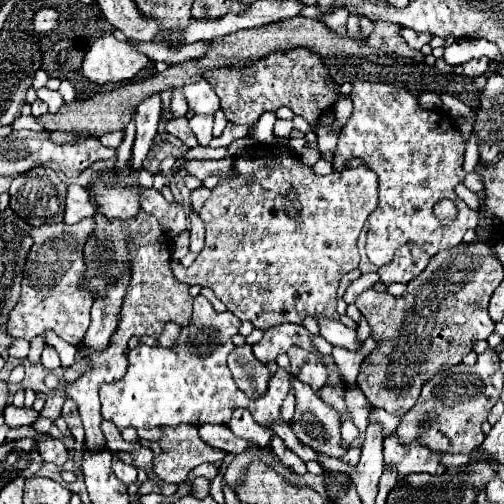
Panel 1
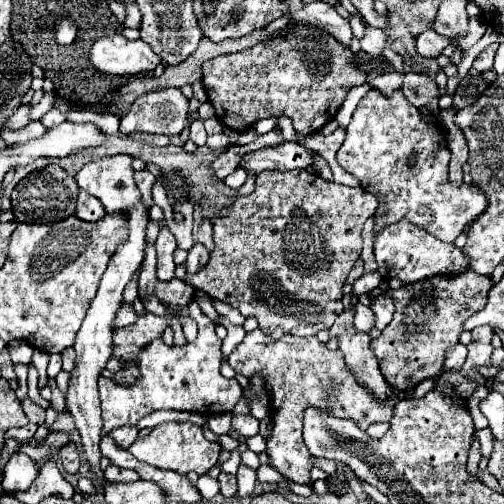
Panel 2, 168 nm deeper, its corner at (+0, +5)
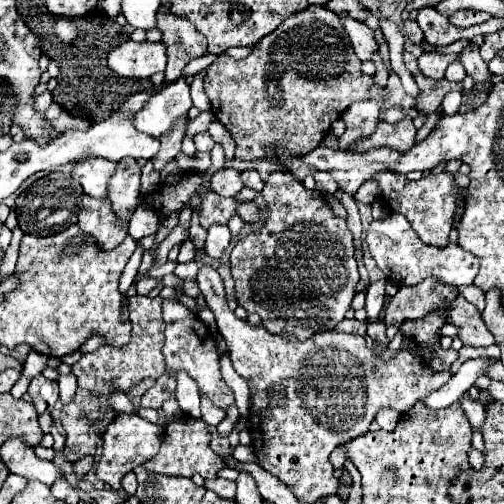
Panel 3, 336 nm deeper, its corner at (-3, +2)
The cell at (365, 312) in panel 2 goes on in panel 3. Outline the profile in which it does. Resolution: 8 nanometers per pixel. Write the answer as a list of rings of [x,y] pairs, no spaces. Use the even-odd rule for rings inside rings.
[[[375,322],[375,324],[369,324],[367,326],[367,334],[377,342],[377,344],[389,344],[387,336],[385,336],[385,324],[383,322]]]

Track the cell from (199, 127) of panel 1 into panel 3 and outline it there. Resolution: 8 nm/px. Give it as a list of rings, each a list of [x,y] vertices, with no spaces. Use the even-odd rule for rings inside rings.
[[[199,132],[199,134],[195,136],[195,146],[197,146],[199,152],[209,152],[209,150],[213,150],[215,142],[213,142],[213,138],[209,136],[209,132]]]

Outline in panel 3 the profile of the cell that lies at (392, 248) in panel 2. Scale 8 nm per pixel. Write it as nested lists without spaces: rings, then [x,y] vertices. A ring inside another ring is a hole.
[[[389,214],[385,220],[373,220],[369,224],[365,242],[377,266],[385,272],[387,280],[397,286],[415,286],[429,276],[435,276],[451,286],[463,286],[473,284],[479,272],[479,258],[475,258],[471,252],[465,252],[461,246],[453,242],[443,248],[423,244],[403,214]]]

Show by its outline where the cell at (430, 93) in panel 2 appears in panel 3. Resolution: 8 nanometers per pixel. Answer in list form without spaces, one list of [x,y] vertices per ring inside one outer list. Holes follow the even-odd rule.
[[[381,20],[381,32],[389,44],[390,61],[394,73],[401,78],[405,92],[411,96],[417,96],[417,84],[403,62],[403,40],[405,38],[401,36],[399,26],[391,20]]]

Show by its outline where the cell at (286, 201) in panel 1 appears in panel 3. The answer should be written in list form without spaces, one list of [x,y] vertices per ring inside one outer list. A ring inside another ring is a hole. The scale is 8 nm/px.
[[[273,172],[265,182],[261,192],[265,196],[269,218],[265,228],[249,234],[245,240],[237,242],[231,250],[231,274],[235,278],[237,302],[247,312],[255,312],[261,316],[263,326],[271,334],[289,332],[299,340],[307,340],[317,332],[325,332],[335,328],[345,312],[351,308],[351,300],[355,296],[355,286],[359,282],[353,236],[347,228],[347,222],[335,218],[331,210],[311,196],[311,192],[295,180],[291,172]]]

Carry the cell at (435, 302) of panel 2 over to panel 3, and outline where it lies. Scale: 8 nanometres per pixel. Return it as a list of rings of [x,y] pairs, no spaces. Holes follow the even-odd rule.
[[[433,310],[431,314],[427,314],[421,320],[403,322],[401,324],[401,334],[403,336],[413,336],[419,344],[431,344],[431,342],[437,342],[441,338],[439,330],[445,322],[447,322],[445,312],[443,310]]]

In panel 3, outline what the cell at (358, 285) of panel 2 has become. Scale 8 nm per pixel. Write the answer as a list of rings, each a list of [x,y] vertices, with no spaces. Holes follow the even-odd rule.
[[[379,280],[379,282],[373,282],[369,284],[367,288],[367,304],[365,304],[365,310],[367,310],[367,322],[377,322],[379,320],[379,314],[383,310],[383,298],[385,294],[385,280]]]

